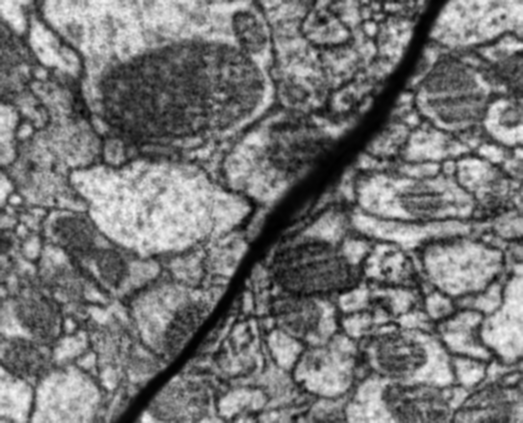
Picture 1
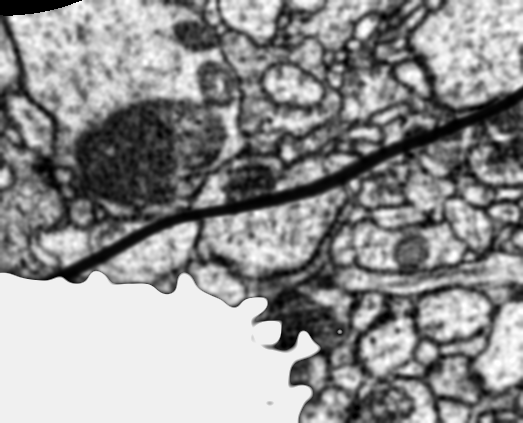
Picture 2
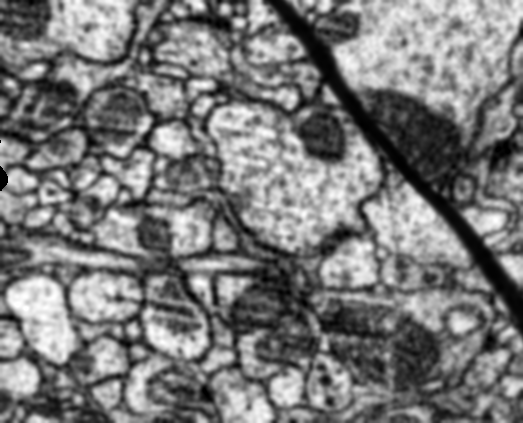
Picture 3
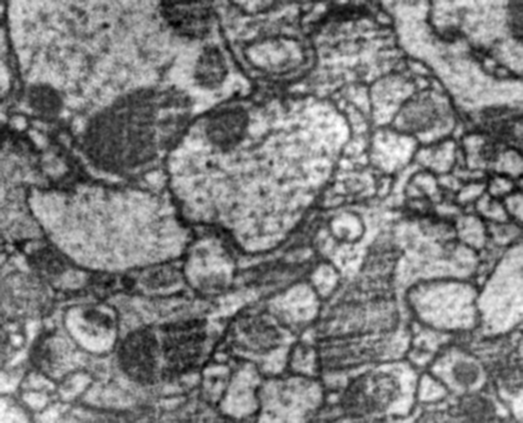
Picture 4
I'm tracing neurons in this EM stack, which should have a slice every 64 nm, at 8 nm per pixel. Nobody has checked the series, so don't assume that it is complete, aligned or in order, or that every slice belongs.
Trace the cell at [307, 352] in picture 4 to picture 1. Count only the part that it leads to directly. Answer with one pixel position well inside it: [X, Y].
[354, 326]

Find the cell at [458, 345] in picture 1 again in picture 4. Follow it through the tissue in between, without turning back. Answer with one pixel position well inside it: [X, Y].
[464, 375]

